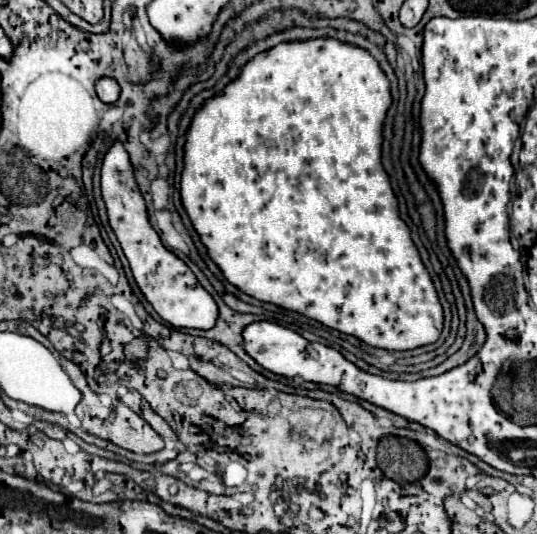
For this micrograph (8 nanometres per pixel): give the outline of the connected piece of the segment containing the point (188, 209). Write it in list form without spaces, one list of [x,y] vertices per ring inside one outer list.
[[[319,37],[305,41],[285,41],[267,51],[261,51],[241,67],[239,77],[231,81],[221,91],[221,95],[205,99],[201,109],[195,111],[183,145],[185,167],[181,173],[181,203],[195,231],[199,233],[201,243],[207,247],[209,257],[217,263],[223,277],[241,293],[289,311],[297,311],[309,319],[321,321],[331,329],[355,335],[367,345],[389,351],[407,351],[435,343],[443,331],[445,315],[433,279],[411,239],[411,231],[399,215],[399,201],[381,163],[383,123],[391,101],[393,97],[389,79],[383,73],[379,61],[367,49],[353,43],[345,43],[335,37]]]

